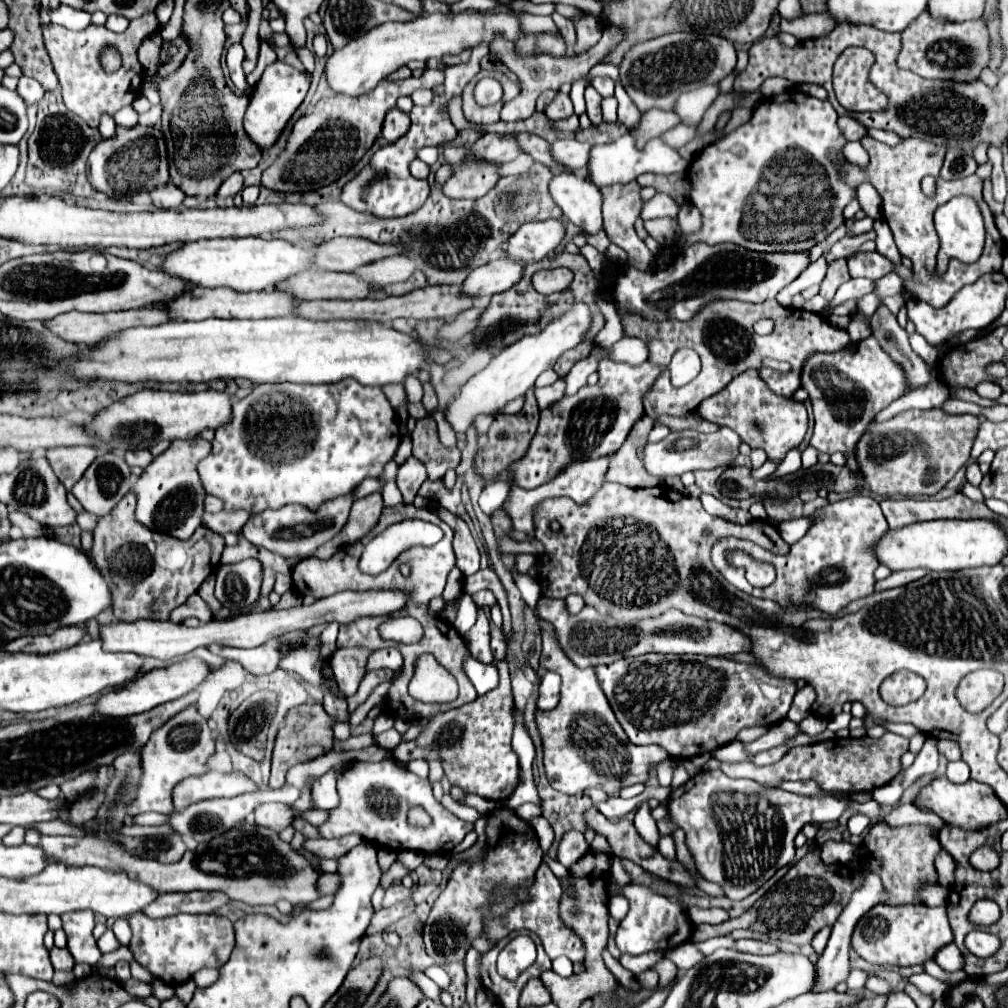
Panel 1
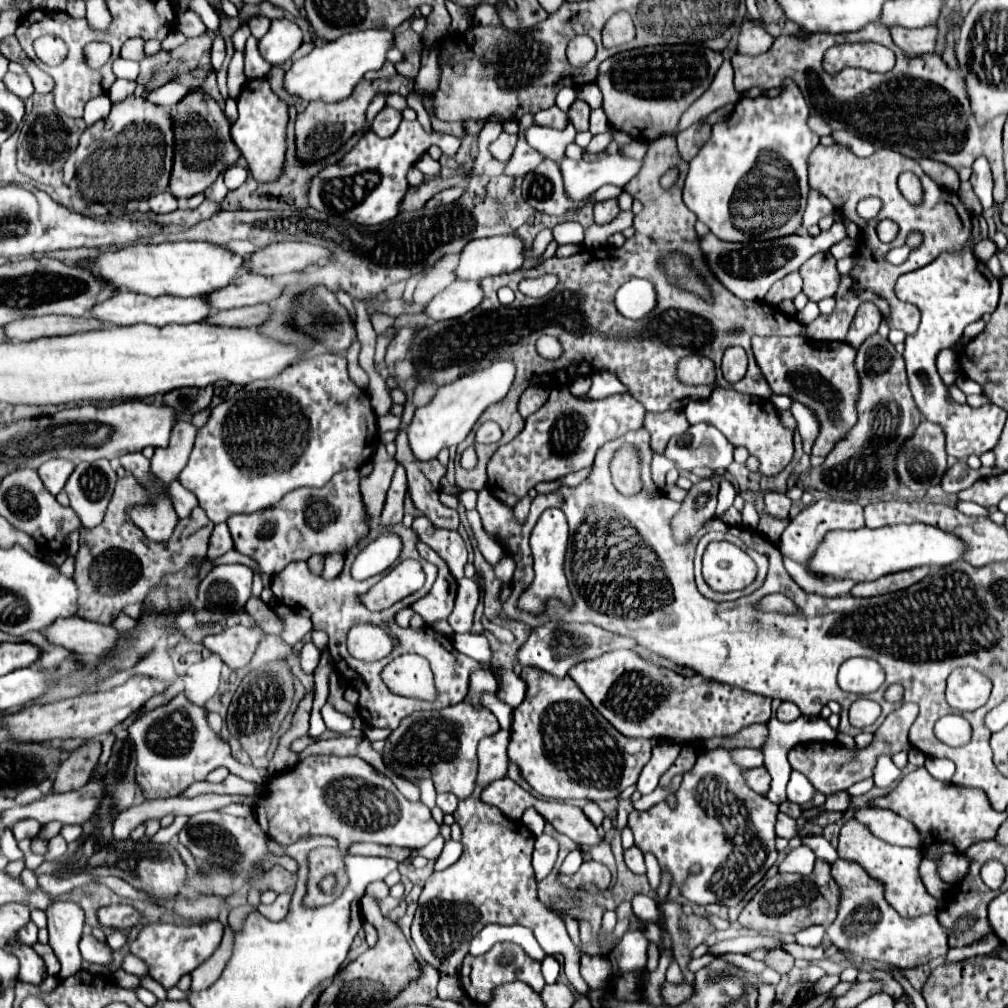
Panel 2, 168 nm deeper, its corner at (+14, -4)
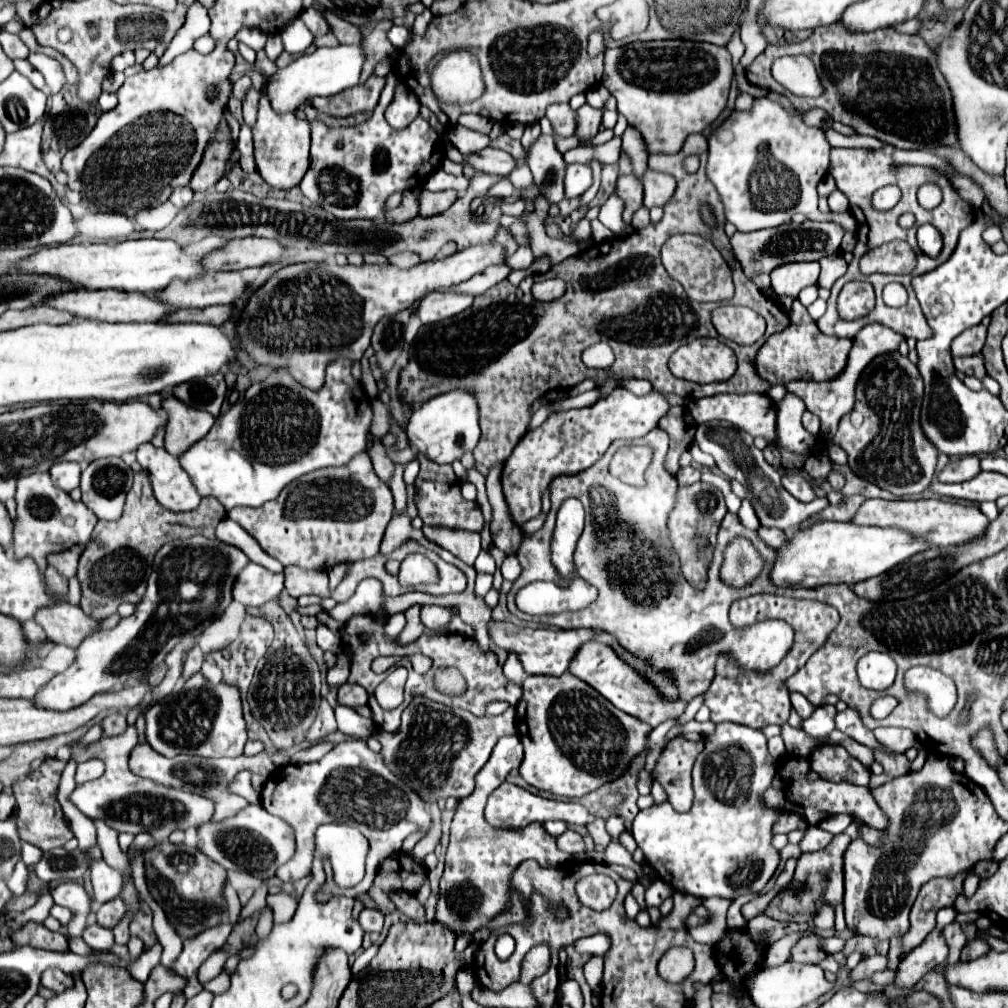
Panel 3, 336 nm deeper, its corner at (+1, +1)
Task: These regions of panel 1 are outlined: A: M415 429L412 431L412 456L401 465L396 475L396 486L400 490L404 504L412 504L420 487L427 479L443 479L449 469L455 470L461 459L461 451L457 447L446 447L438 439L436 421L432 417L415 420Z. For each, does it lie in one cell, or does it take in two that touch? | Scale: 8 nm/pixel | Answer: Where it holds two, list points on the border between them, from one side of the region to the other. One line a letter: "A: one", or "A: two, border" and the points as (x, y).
A: two, border (412, 456), (415, 456), (423, 463), (428, 478)

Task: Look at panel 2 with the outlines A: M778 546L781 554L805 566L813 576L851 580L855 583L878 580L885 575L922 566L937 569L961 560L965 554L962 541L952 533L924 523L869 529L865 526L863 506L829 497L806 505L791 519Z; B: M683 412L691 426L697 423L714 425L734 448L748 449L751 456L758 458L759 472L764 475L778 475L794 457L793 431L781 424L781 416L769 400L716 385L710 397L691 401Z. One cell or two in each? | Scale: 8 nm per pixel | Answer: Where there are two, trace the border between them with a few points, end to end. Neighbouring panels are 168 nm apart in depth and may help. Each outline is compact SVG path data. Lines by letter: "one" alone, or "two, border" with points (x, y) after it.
A: two, border (865, 526), (855, 529), (831, 530), (813, 551), (805, 565)
B: one

